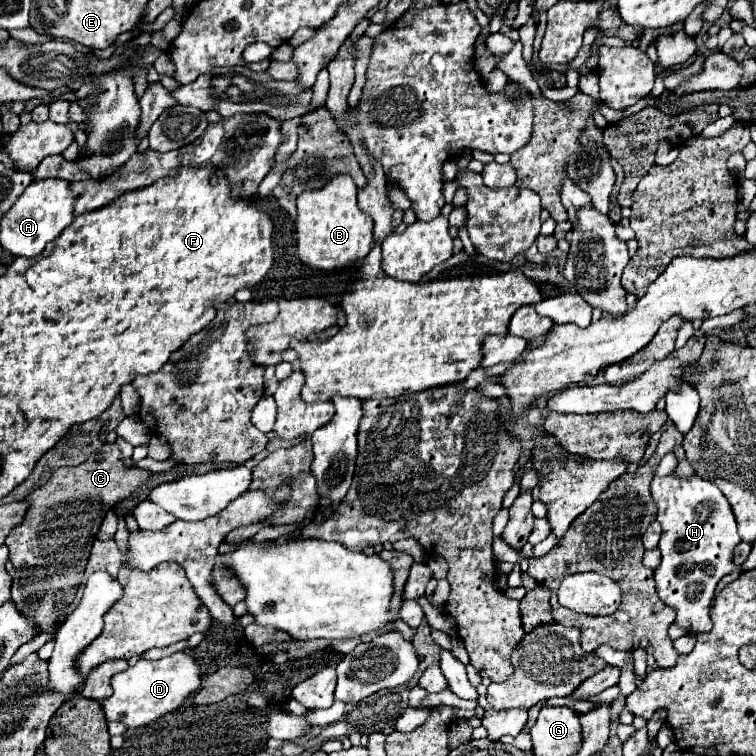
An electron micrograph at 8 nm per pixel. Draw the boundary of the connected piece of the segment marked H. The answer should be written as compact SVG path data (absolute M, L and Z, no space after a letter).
M691 475L687 479L681 477L655 477L651 481L651 497L657 505L657 521L661 521L663 533L659 539L659 549L663 555L661 565L655 569L655 585L657 585L657 597L675 609L675 623L689 631L689 633L703 633L705 629L711 629L711 619L709 619L709 605L713 599L713 591L717 583L721 581L723 575L733 573L737 569L733 561L733 551L741 543L737 525L735 525L735 515L731 511L729 501L725 495L717 489L717 485Z

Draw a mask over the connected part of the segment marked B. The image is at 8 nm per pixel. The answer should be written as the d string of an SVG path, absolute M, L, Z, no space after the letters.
M349 175L335 177L323 189L303 191L297 197L297 253L299 259L315 269L347 267L373 247L373 219L357 207L357 187Z

